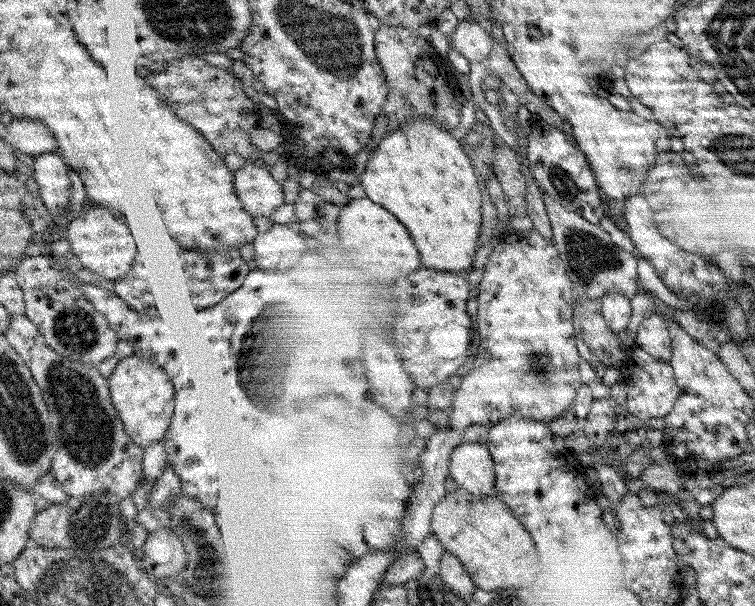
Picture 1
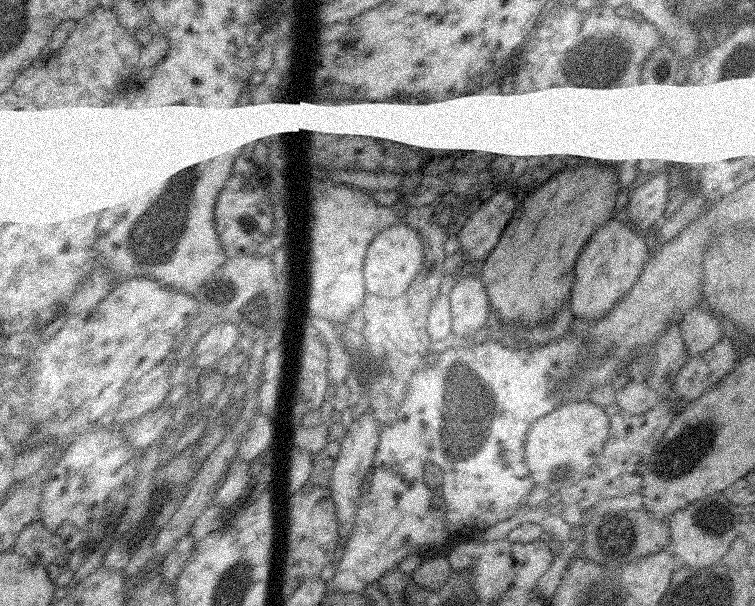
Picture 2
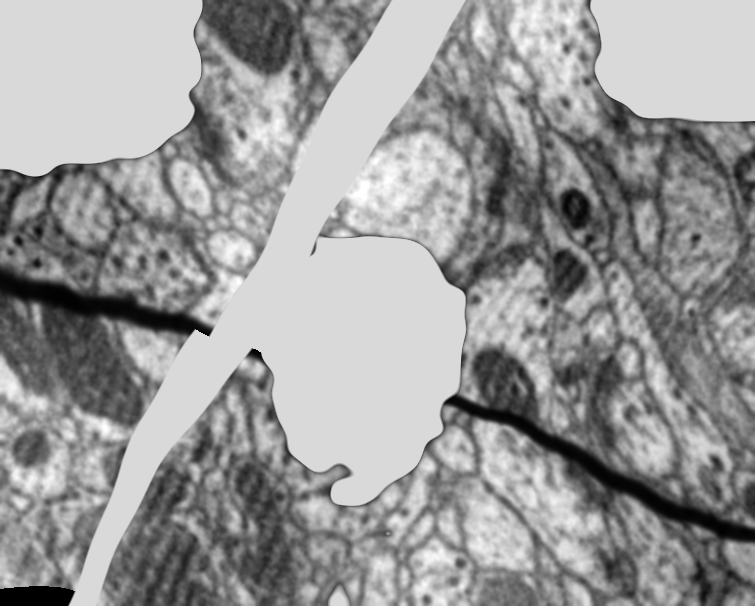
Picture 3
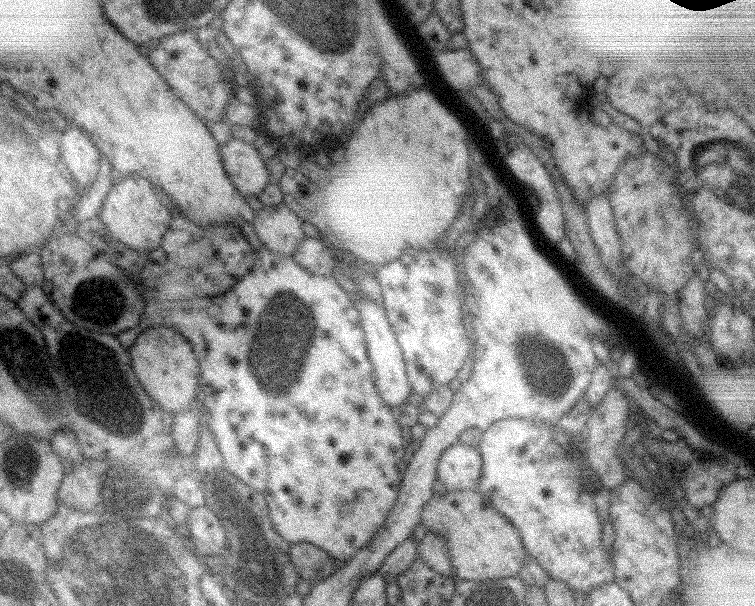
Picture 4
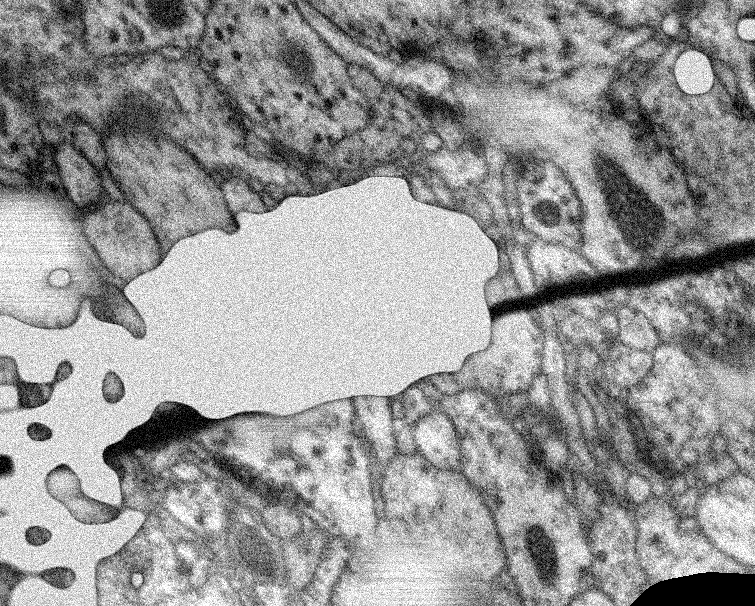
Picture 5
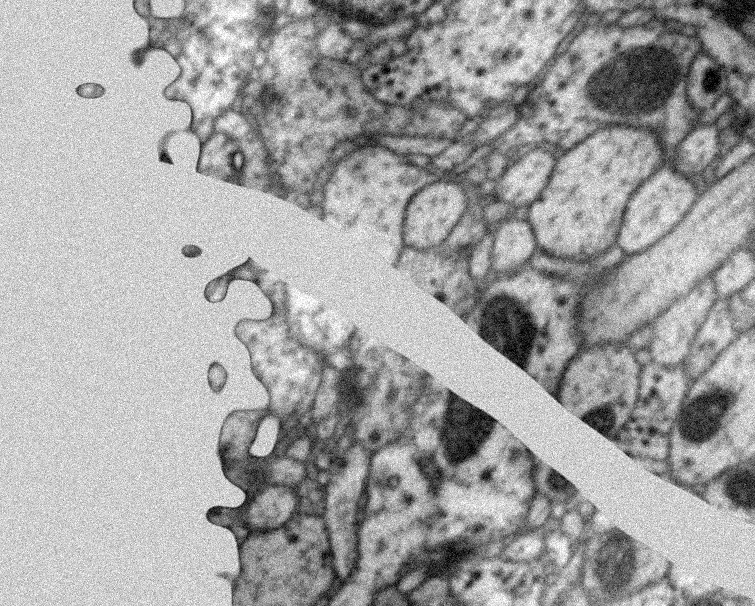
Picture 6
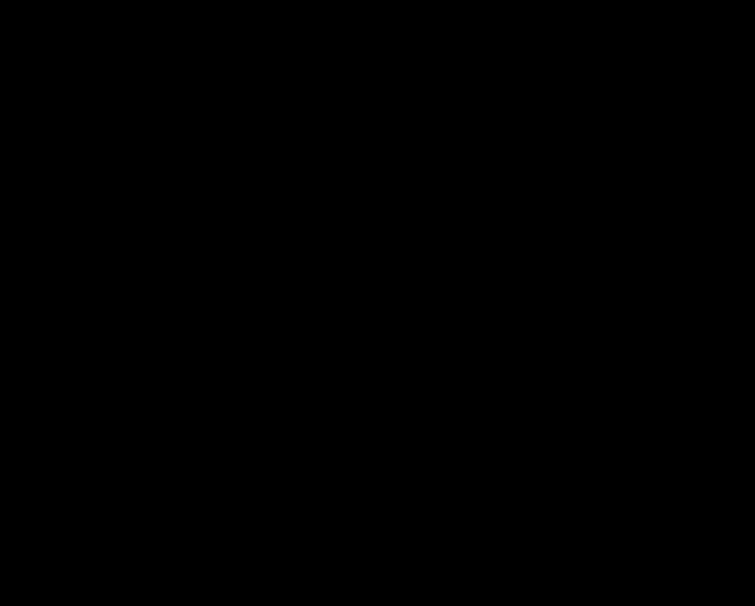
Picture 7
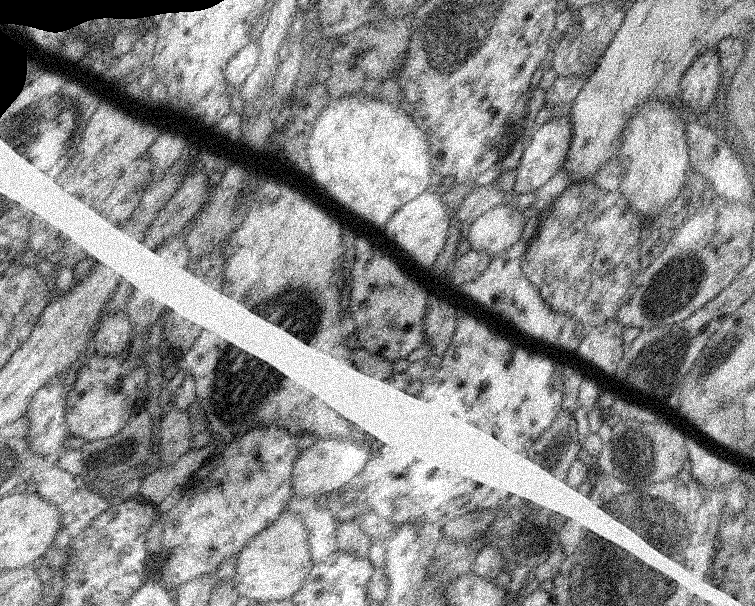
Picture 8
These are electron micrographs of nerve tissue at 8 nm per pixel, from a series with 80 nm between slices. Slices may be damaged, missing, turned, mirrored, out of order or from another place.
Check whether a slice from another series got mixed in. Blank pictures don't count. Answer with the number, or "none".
none

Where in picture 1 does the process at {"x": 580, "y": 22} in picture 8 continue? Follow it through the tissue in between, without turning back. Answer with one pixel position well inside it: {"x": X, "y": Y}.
{"x": 210, "y": 99}

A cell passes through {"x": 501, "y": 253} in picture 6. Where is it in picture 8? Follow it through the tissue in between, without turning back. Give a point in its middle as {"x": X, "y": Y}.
{"x": 498, "y": 230}

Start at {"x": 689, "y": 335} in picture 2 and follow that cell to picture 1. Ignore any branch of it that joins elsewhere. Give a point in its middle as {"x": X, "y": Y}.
{"x": 5, "y": 290}

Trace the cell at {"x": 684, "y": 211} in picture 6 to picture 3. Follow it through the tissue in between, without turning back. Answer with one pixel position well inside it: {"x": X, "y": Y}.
{"x": 80, "y": 205}

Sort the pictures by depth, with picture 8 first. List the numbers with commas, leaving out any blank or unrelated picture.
8, 3, 4, 1, 5, 2, 6

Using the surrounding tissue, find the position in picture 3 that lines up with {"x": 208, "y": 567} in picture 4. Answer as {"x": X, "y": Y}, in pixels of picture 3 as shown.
{"x": 233, "y": 565}

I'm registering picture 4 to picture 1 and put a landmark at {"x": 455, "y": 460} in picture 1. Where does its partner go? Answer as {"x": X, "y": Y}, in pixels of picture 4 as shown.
{"x": 445, "y": 461}

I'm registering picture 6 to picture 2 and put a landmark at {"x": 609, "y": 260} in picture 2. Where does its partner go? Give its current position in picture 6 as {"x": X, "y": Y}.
{"x": 658, "y": 199}

